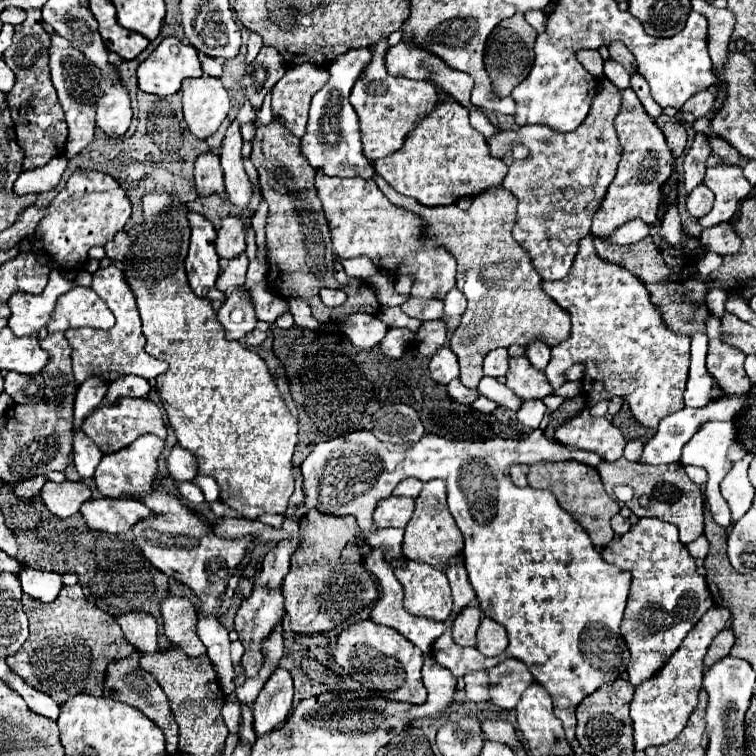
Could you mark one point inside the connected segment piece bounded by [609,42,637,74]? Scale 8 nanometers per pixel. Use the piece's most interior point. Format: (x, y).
(618, 50)

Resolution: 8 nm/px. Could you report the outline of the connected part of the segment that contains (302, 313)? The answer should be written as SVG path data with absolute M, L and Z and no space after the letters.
M289 298L287 302L289 302L289 306L291 306L291 314L293 314L297 326L309 328L309 330L317 330L317 328L319 328L319 322L313 318L311 308L309 308L303 300L299 300L299 298Z

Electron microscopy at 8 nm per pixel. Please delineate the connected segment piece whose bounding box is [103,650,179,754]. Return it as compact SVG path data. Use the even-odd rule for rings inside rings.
M133 652L129 658L125 660L117 660L117 662L111 662L107 666L107 676L105 676L105 690L103 690L103 696L107 698L113 698L113 700L119 700L119 702L125 702L137 710L141 710L143 714L147 714L149 720L153 720L165 734L165 746L167 746L167 754L173 754L177 752L177 740L179 740L179 726L177 722L173 720L171 716L171 710L169 710L169 704L167 704L167 696L165 692L161 690L161 686L153 680L153 676L145 670L141 670L137 666L141 658L141 652Z

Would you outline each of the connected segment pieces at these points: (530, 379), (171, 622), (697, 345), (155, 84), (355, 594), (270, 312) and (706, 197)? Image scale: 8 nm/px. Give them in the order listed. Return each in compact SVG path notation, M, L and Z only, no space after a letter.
M527 356L510 358L509 370L507 370L507 386L521 396L523 400L533 398L545 398L553 394L553 386L545 378L543 370L533 370Z
M169 596L161 602L165 614L165 636L189 656L203 656L205 646L197 636L197 610L187 598Z
M695 334L691 340L691 370L685 390L685 406L705 408L713 402L713 376L705 368L707 334Z
M165 38L137 68L139 90L161 98L179 92L185 78L199 78L201 74L203 70L197 50L177 38Z
M311 510L301 522L301 544L293 552L291 570L281 584L285 612L291 620L291 630L297 634L327 632L341 626L365 606L371 606L379 590L365 572L357 546L353 546L355 532L359 530L353 516L335 518Z
M255 284L251 288L251 294L253 294L255 312L259 320L273 324L281 314L285 314L285 306L287 306L285 298L279 294L273 294L271 290L267 290L267 286Z
M699 184L687 198L687 210L691 212L691 216L701 218L709 214L709 210L713 208L713 200L715 200L713 192L705 184Z

